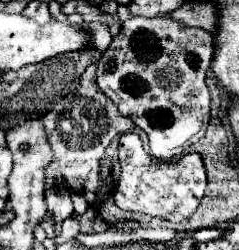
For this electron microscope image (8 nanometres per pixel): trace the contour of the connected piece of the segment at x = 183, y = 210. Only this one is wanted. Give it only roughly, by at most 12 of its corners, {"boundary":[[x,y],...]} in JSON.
{"boundary":[[120,137],[118,209],[180,223],[206,191],[198,153],[160,161]]}

